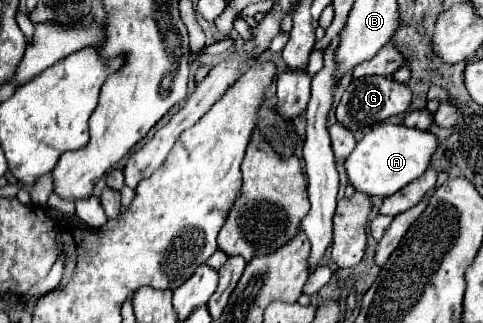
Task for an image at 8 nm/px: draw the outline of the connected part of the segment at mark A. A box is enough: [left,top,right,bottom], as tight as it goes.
[345,124,437,196]

